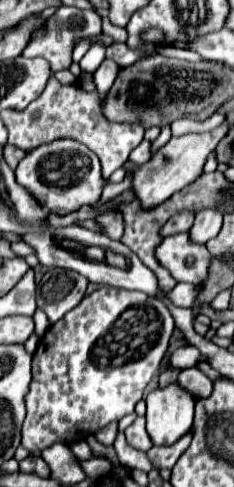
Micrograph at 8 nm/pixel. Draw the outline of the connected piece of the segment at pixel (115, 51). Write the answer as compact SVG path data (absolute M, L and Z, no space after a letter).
M112 43L108 47L108 51L106 51L106 57L114 59L120 67L128 67L128 65L132 65L132 63L136 63L140 59L138 51L130 51L124 43Z

